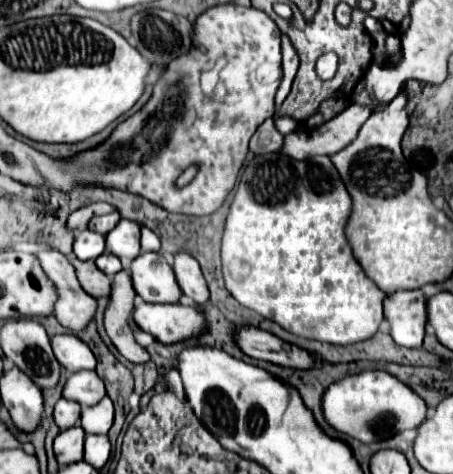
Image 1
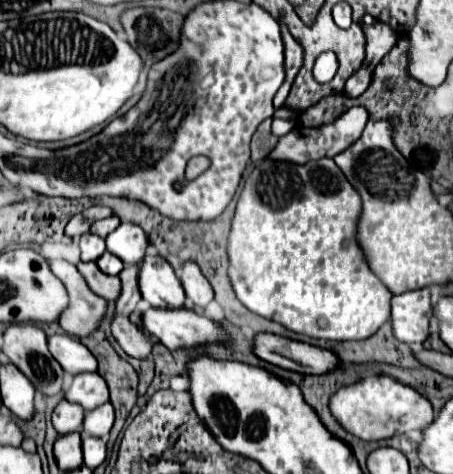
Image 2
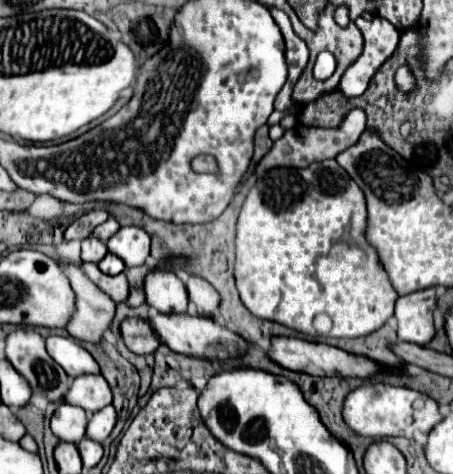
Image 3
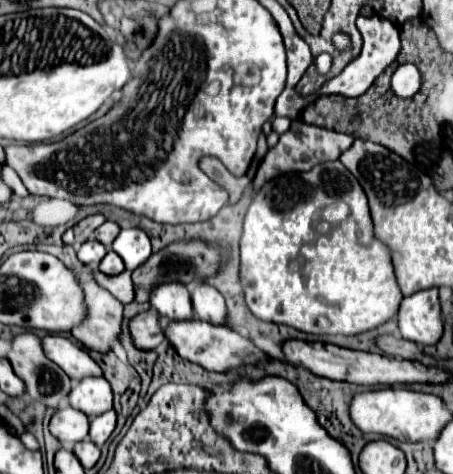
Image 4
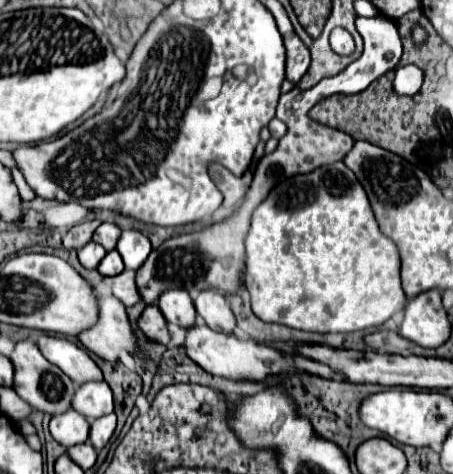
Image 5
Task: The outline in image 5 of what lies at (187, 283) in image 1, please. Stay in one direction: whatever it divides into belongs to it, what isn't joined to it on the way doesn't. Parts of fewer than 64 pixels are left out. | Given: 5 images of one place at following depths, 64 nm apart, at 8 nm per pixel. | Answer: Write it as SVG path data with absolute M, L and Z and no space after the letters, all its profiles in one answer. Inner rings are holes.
M214 288L200 290L194 298L194 308L198 316L210 326L216 328L216 332L234 332L236 320L234 314L226 302L226 298L216 292Z

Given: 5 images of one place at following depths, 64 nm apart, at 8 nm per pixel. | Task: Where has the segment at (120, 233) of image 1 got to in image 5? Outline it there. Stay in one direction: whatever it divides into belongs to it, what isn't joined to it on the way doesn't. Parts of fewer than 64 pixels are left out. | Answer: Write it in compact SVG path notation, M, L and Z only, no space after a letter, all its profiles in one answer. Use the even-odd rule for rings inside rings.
M124 230L116 244L116 250L122 256L128 270L138 270L148 258L152 246L150 246L150 240L142 232Z

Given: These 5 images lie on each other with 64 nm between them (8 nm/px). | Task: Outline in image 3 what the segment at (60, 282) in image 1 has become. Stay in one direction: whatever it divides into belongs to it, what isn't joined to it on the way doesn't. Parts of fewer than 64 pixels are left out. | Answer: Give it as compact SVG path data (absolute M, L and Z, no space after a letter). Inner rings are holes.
M60 266L76 296L76 310L66 324L68 334L86 342L100 342L104 330L108 330L112 322L116 304L104 292L100 292L78 266Z

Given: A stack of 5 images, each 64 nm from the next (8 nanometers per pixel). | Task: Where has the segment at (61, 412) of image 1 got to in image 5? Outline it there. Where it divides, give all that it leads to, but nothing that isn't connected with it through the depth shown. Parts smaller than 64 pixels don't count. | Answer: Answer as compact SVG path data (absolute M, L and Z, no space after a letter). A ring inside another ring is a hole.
M66 410L64 414L52 416L50 434L56 442L70 448L74 444L82 444L88 440L88 420L76 410Z

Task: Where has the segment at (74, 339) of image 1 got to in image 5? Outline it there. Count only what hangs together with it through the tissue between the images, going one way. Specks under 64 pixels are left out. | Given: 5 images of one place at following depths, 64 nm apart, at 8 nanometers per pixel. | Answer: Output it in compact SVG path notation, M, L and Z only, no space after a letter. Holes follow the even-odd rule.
M44 334L36 340L36 344L42 350L42 354L52 364L60 366L62 372L68 374L70 380L76 382L78 386L84 382L90 382L90 380L102 380L102 370L88 356L88 352L84 352L82 348L78 348L70 340Z

